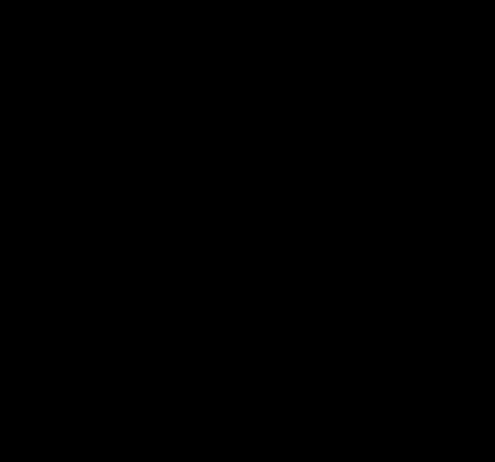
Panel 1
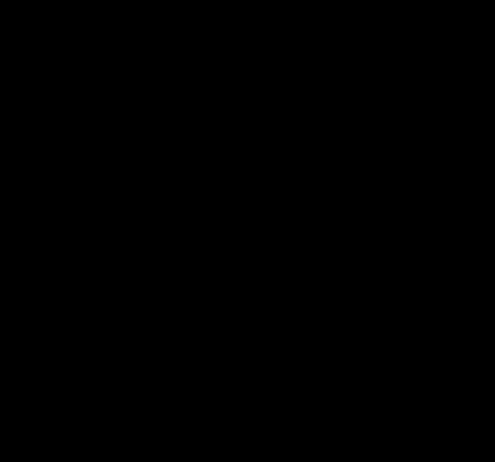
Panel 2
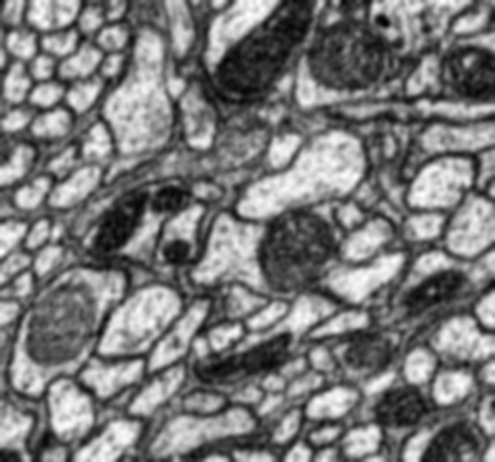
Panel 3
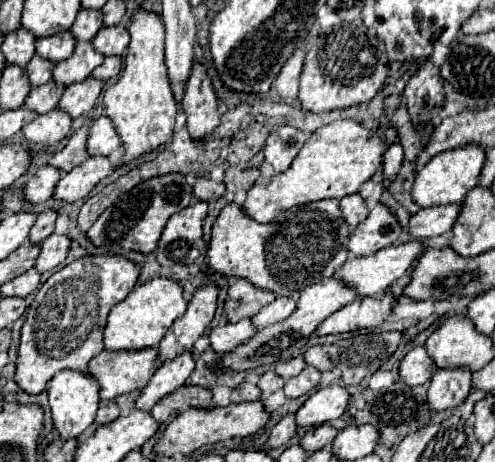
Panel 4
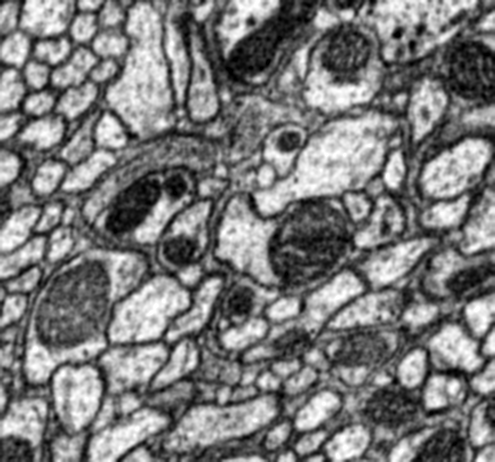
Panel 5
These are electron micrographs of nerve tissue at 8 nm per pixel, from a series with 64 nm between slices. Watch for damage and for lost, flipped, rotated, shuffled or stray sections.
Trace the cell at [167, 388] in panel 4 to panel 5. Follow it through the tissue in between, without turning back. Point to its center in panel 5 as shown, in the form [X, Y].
[185, 357]

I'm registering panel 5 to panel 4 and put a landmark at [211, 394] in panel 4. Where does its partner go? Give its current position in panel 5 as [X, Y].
[211, 394]

